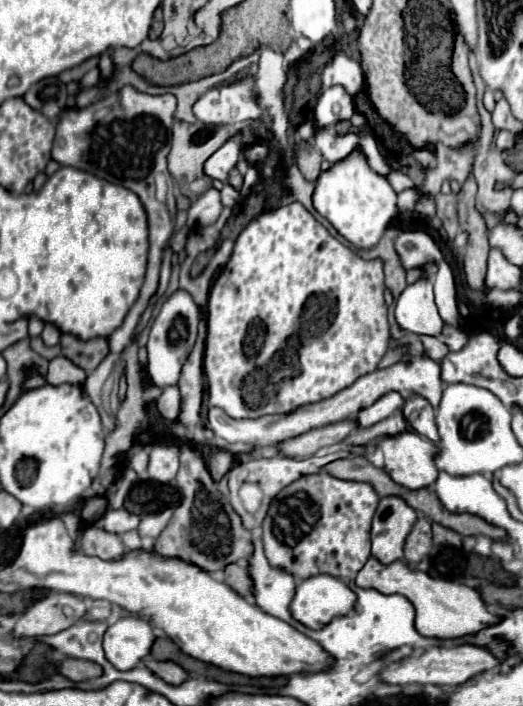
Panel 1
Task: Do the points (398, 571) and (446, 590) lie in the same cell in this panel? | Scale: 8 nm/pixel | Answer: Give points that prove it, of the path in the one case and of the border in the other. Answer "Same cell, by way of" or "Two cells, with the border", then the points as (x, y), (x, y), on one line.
Same cell, by way of (436, 597)

